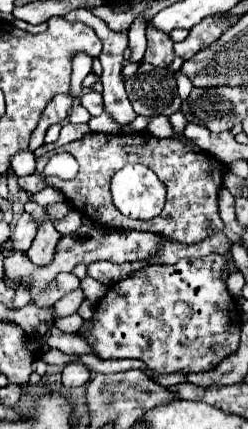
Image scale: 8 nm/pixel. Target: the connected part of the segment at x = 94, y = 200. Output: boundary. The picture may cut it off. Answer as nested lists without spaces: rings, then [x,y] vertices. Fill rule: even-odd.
[[[141,131],[135,135],[103,135],[103,133],[89,133],[87,137],[73,141],[69,145],[63,145],[59,149],[53,149],[41,157],[37,157],[37,169],[45,169],[47,161],[59,153],[67,151],[71,153],[79,163],[79,173],[71,181],[63,181],[59,177],[45,177],[45,181],[39,175],[27,175],[19,177],[19,187],[31,193],[41,191],[43,187],[53,187],[65,195],[67,201],[71,201],[73,209],[77,209],[81,215],[89,217],[93,223],[103,225],[107,229],[125,229],[125,231],[151,231],[157,235],[171,237],[181,243],[199,243],[207,239],[209,235],[223,229],[223,221],[219,217],[217,209],[217,195],[223,187],[223,177],[227,173],[227,165],[219,159],[193,151],[187,147],[189,139],[157,139],[149,133]],[[127,163],[139,163],[155,171],[159,181],[167,187],[167,201],[161,211],[161,215],[149,219],[149,221],[137,221],[125,217],[111,199],[111,177],[125,167]]]

